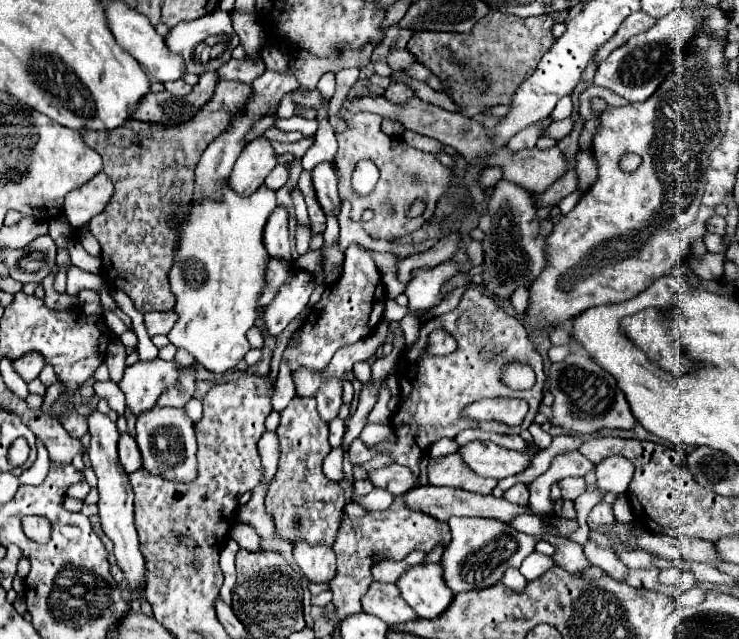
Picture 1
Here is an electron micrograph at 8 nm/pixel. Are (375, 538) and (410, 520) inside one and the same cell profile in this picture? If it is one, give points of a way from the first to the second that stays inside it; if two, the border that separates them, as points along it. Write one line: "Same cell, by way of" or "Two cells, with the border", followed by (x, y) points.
Same cell, by way of (393, 531)

